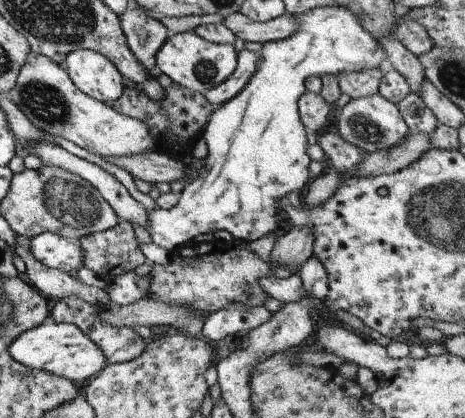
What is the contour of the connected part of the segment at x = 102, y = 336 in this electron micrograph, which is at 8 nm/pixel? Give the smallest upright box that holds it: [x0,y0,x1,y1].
[48,296,145,364]

